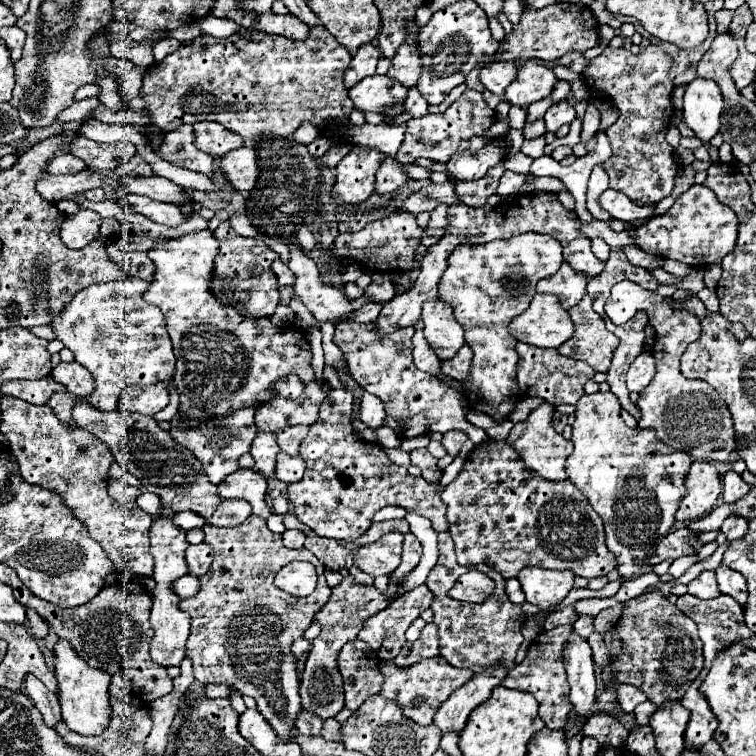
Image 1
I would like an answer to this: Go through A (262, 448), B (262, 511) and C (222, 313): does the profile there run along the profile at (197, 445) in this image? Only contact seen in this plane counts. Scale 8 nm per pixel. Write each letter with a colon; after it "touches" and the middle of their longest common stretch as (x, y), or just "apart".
A: touches (252, 442)
B: touches (227, 476)
C: touches (211, 418)

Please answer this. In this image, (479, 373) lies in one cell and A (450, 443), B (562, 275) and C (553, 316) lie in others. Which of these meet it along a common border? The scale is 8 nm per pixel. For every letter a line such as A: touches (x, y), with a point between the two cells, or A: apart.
A: apart
B: touches (547, 276)
C: touches (516, 316)

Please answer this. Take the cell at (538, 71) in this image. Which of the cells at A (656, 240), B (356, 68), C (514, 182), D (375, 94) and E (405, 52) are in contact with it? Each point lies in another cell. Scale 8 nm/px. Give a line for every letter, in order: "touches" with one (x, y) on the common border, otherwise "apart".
A: apart
B: apart
C: apart
D: apart
E: apart

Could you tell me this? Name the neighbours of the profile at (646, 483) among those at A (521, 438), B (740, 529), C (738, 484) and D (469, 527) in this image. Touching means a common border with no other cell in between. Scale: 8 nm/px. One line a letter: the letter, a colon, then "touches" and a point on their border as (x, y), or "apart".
A: touches (566, 458)
B: apart
C: apart
D: touches (600, 518)

